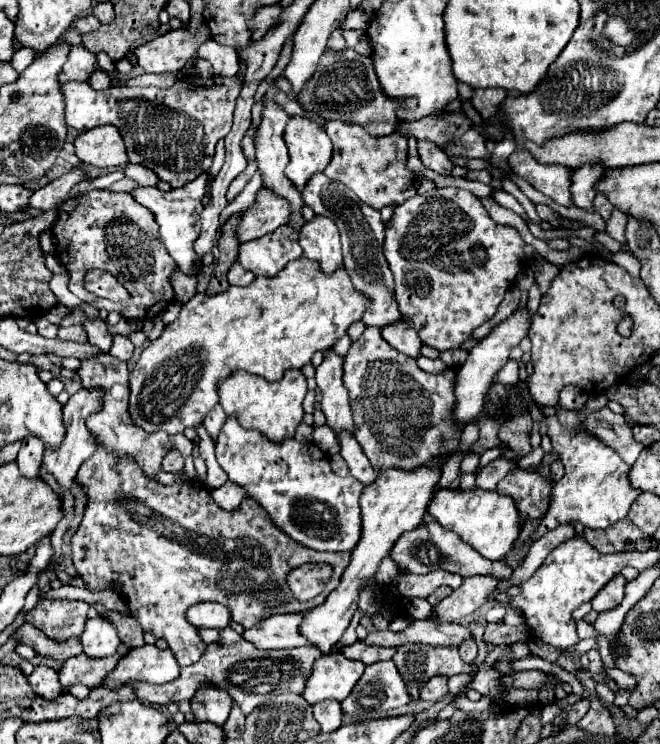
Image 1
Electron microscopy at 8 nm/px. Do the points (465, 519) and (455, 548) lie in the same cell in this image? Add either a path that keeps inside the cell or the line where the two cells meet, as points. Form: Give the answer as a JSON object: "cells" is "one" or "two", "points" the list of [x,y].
{"cells":"two","points":[[437,521],[444,528],[458,534],[480,556],[488,560],[501,561]]}

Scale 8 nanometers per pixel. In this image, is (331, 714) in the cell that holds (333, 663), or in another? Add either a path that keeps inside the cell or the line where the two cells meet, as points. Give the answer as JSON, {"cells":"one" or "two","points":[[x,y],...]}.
{"cells":"two","points":[[312,705],[320,703],[322,702],[322,700],[329,699],[337,700],[341,703]]}

